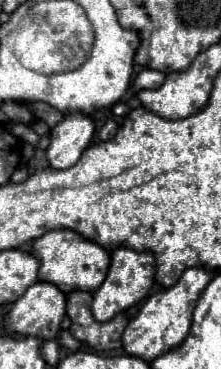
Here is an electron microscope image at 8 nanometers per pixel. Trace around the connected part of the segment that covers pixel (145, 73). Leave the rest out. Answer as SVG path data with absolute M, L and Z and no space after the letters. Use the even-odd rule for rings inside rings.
M143 68L141 72L135 74L135 80L131 84L133 94L139 94L141 90L155 90L165 82L165 74L159 70L151 70L151 68Z

